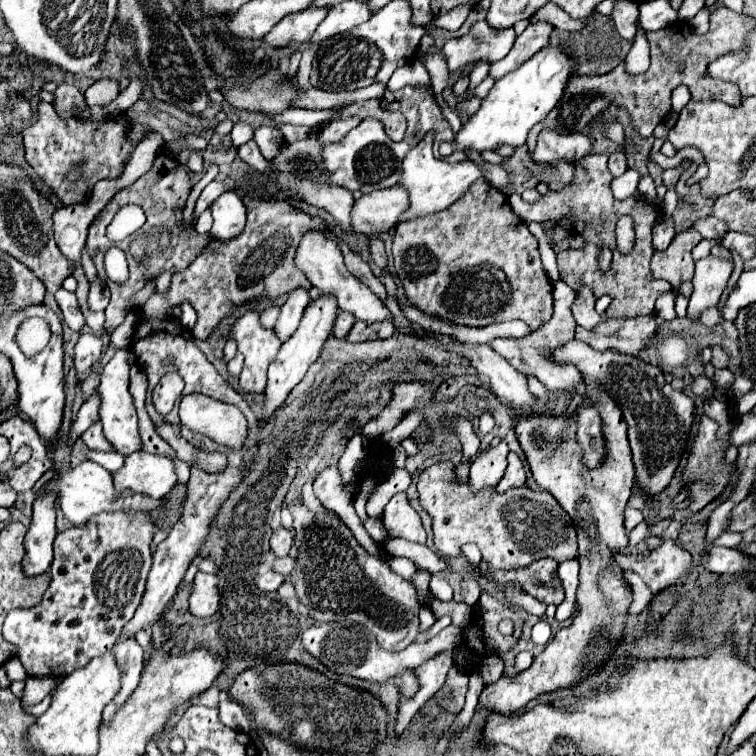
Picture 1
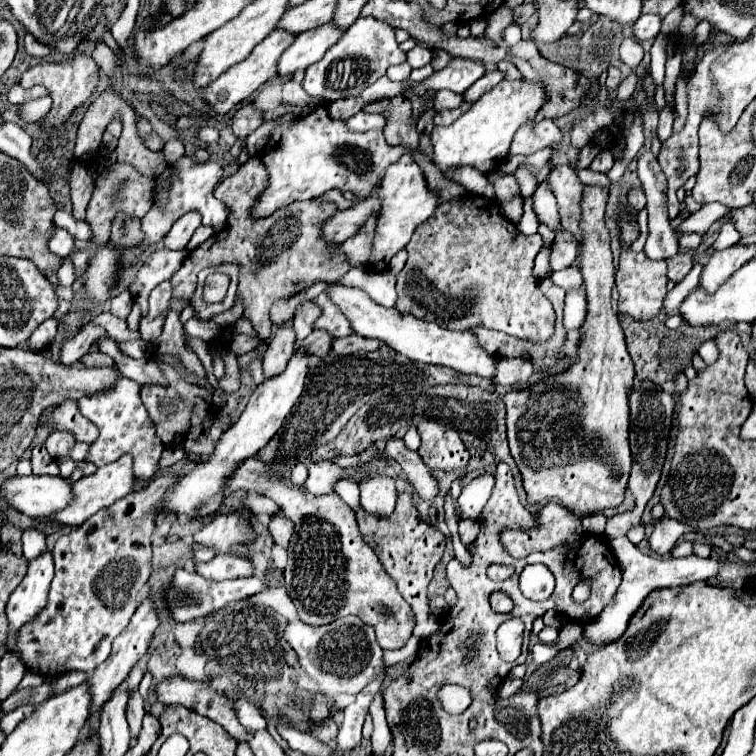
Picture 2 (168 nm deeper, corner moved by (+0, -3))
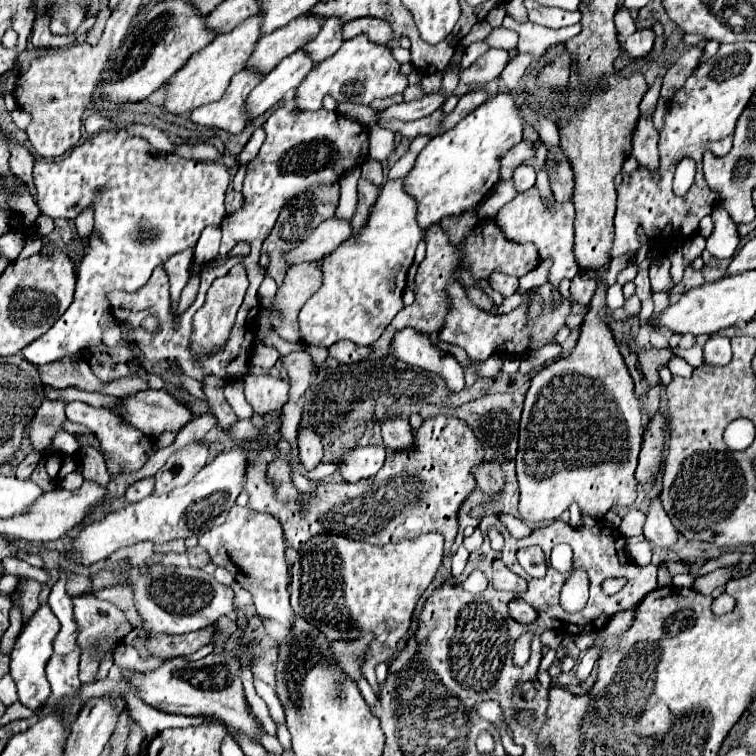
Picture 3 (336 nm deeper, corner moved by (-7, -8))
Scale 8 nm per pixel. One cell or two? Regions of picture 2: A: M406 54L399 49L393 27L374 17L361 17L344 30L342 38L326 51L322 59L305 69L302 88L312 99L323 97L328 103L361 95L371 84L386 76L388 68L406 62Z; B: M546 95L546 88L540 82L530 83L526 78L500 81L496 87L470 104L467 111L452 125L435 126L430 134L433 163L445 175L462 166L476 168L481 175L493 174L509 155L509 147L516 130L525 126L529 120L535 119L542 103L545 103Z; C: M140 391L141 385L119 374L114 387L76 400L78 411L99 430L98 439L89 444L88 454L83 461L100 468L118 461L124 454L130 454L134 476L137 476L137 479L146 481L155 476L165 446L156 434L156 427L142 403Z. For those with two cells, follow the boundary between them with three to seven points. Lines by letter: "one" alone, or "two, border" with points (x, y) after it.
A: one
B: one
C: one

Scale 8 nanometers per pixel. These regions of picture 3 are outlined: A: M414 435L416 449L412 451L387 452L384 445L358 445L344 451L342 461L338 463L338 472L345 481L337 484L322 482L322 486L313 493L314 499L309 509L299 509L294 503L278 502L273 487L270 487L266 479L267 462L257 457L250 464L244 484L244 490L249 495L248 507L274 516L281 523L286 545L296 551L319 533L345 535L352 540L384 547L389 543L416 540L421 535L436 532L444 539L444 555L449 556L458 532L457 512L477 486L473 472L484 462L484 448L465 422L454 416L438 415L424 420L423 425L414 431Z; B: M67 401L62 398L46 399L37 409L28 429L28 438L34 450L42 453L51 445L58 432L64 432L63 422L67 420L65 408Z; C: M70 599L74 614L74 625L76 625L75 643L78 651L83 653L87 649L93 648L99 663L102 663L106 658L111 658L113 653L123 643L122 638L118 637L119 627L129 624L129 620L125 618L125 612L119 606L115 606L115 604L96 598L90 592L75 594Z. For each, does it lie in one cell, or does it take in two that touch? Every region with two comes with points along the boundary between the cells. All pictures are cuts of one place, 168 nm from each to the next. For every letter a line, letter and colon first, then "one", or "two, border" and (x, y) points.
A: two, border (387, 452), (383, 465), (376, 473), (370, 477), (353, 482), (345, 481)
B: one
C: one

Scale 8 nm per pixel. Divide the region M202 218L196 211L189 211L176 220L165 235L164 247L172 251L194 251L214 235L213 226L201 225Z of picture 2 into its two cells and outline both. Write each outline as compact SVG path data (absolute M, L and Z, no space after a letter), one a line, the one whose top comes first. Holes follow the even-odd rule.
M189 211L176 220L171 226L169 233L165 235L164 247L172 251L181 251L186 249L194 231L200 227L202 218L196 211Z
M200 225L194 231L194 234L192 235L190 241L188 241L188 245L186 245L186 249L189 251L194 251L194 249L198 248L204 241L207 241L207 239L210 239L214 235L214 229L213 226L204 226Z

